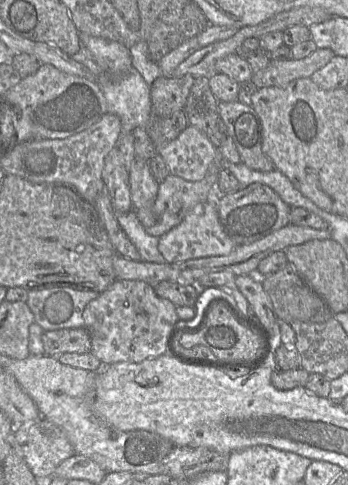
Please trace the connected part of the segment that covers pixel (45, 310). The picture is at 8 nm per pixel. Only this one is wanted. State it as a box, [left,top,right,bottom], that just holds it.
[27,288,100,331]

